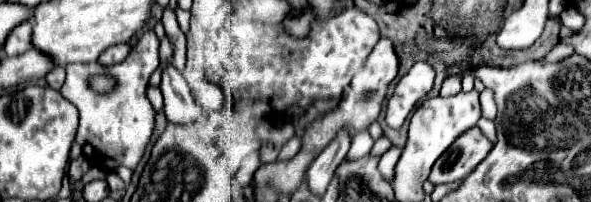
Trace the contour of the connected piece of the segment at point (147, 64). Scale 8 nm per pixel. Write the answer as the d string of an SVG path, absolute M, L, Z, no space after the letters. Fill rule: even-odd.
M154 29L138 35L136 47L120 65L102 67L100 63L76 63L66 67L66 83L60 93L72 105L76 105L80 113L80 125L76 133L76 141L82 145L84 157L90 165L100 167L104 171L114 171L118 165L134 169L142 159L142 153L148 145L148 139L154 129L154 109L146 97L146 85L150 75L158 69L158 37ZM108 75L116 79L116 87L98 93L90 87L90 77ZM116 165L116 167L114 167Z

